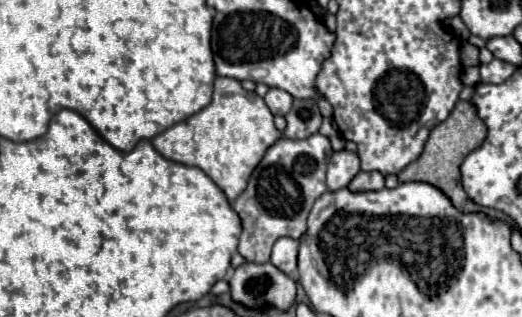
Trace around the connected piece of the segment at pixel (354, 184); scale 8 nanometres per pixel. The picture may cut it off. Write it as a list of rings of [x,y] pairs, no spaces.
[[[361,171],[349,183],[349,191],[381,191],[383,187],[385,187],[385,179],[377,171],[373,171],[373,173]]]

